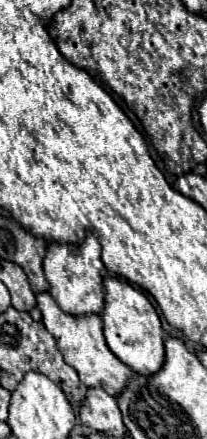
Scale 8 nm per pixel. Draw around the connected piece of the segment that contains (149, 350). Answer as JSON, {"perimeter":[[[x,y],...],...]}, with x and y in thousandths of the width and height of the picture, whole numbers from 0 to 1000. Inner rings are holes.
{"perimeter":[[[512,633],[502,665],[512,692],[483,720],[502,729],[502,765],[522,793],[657,852],[754,852],[792,825],[792,752],[754,702],[676,661],[638,656],[580,633]]]}

